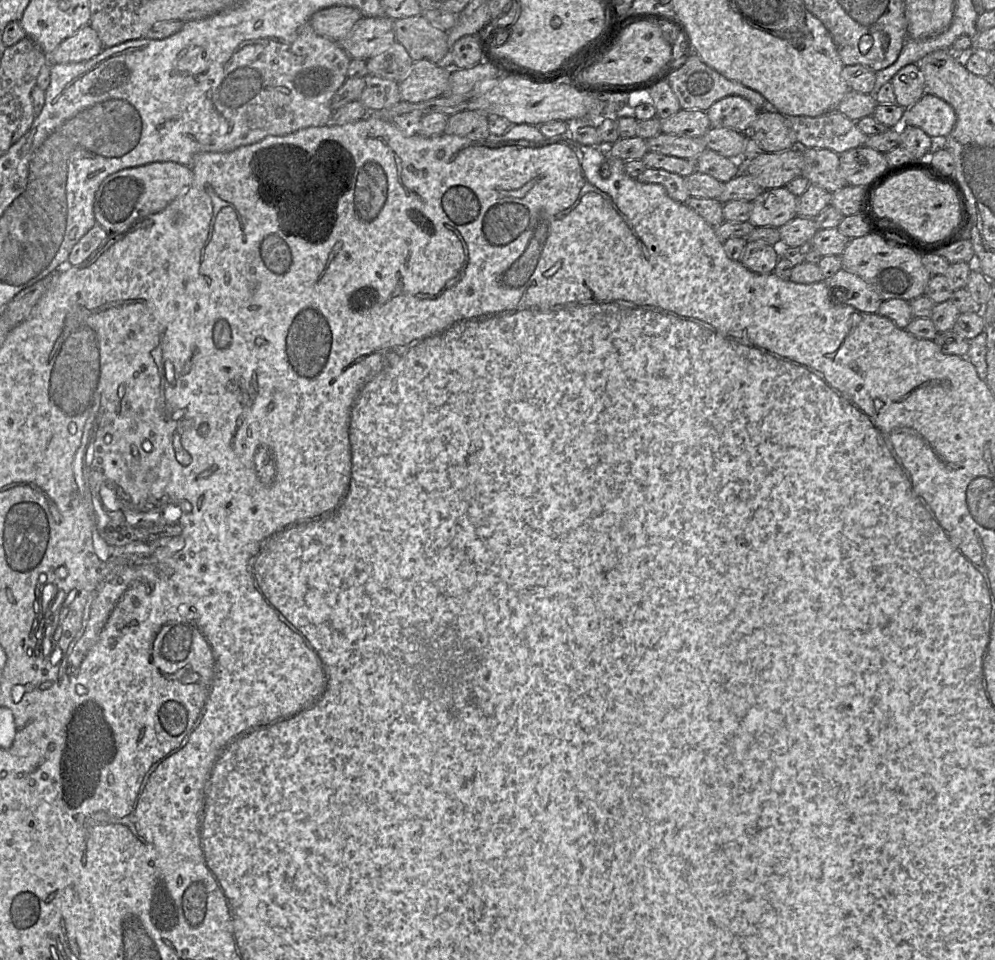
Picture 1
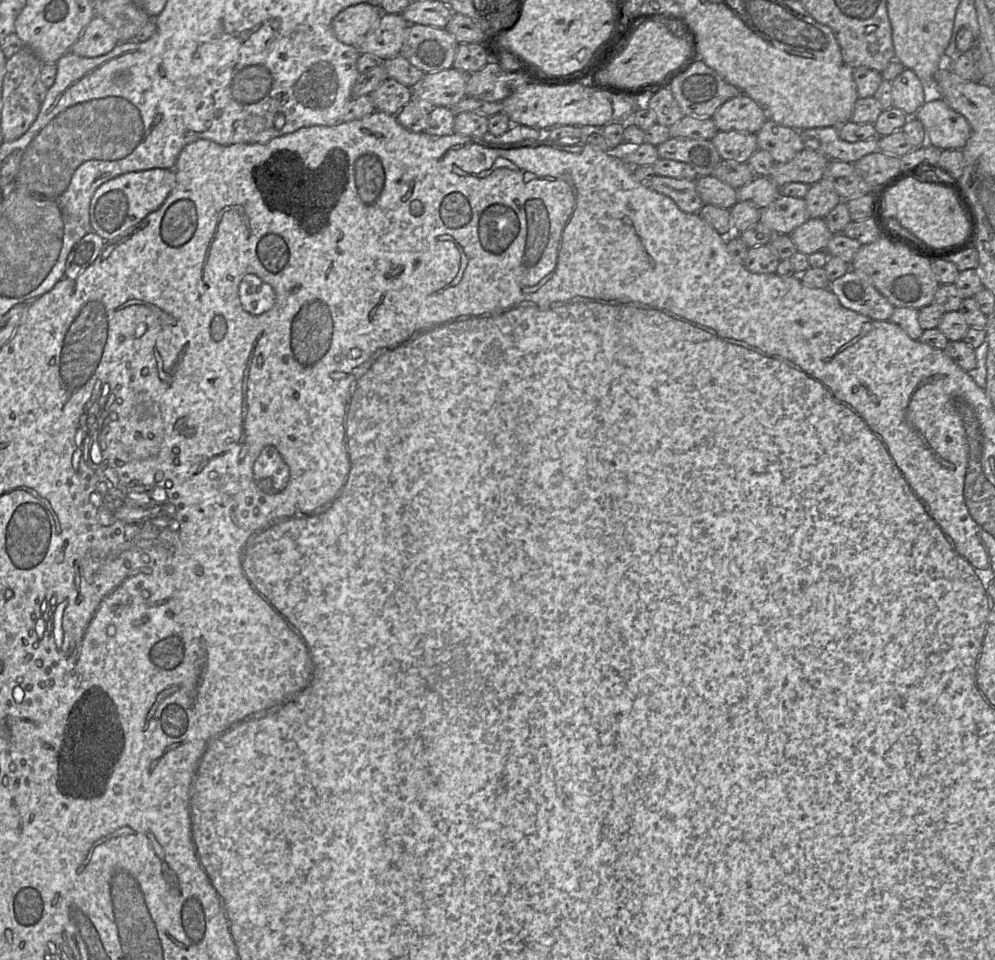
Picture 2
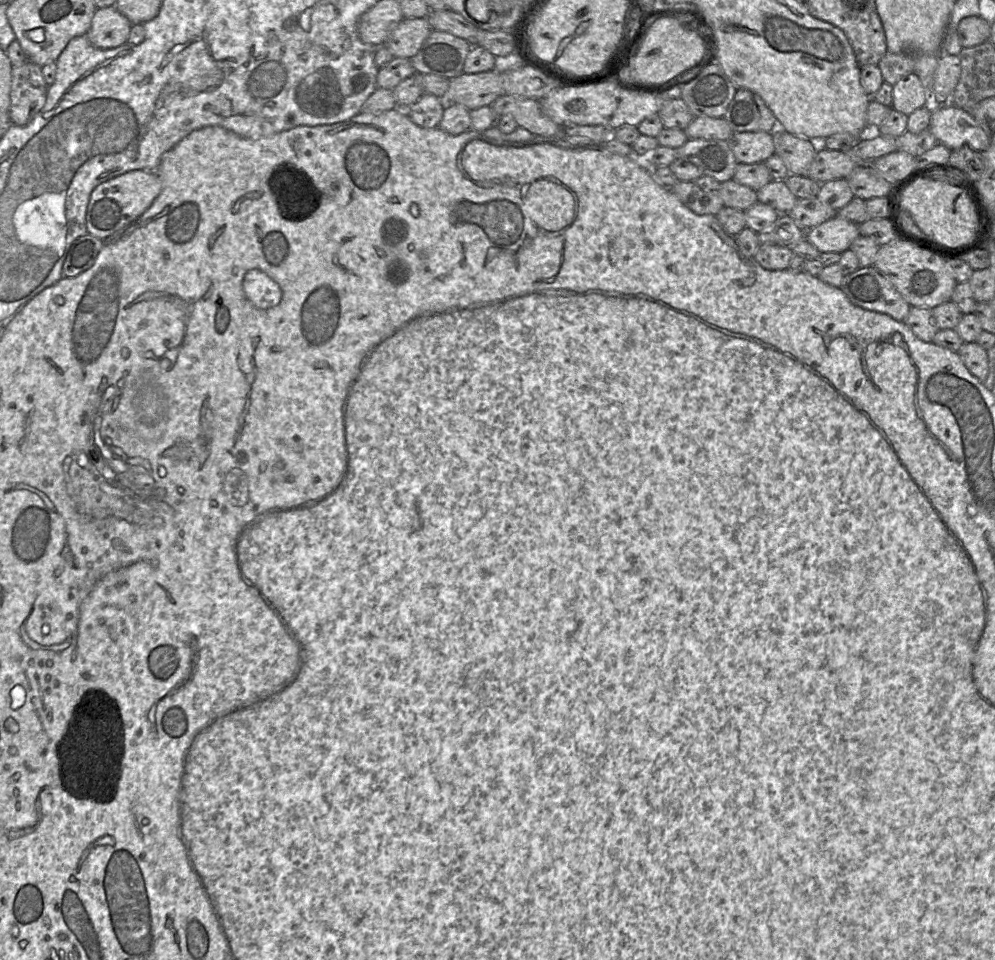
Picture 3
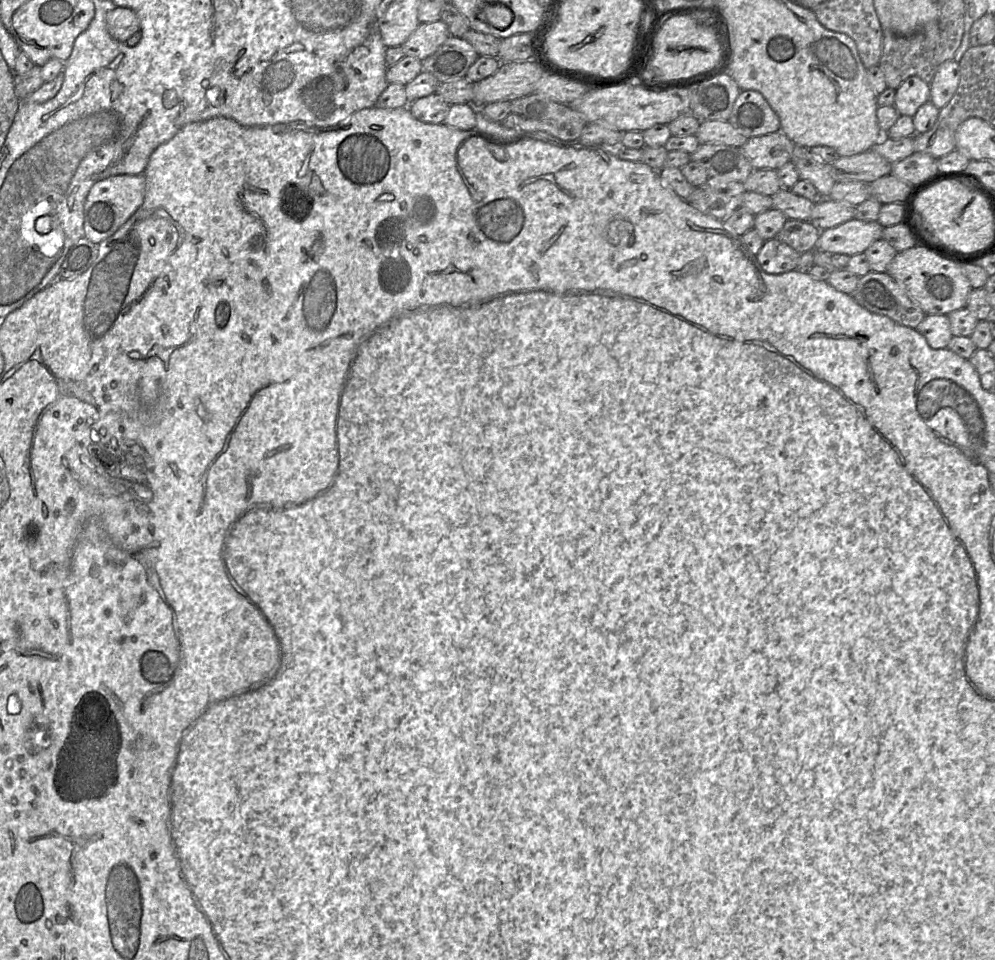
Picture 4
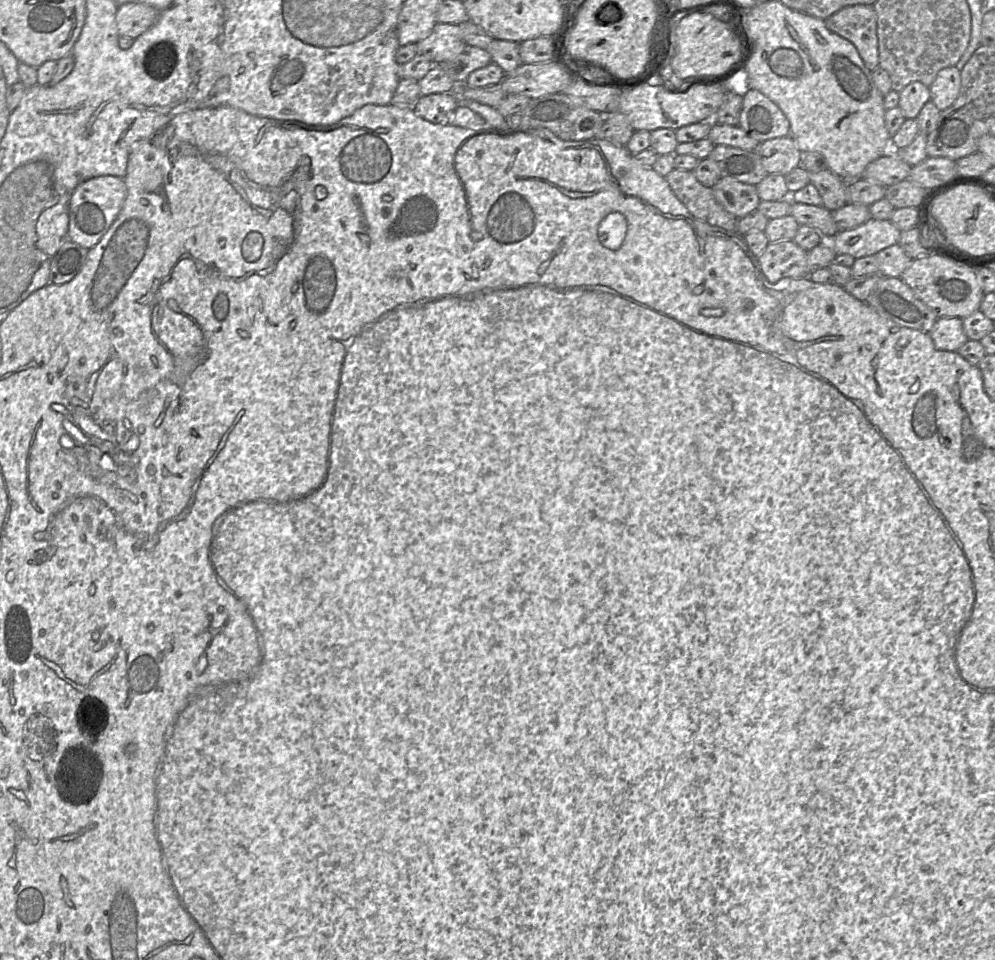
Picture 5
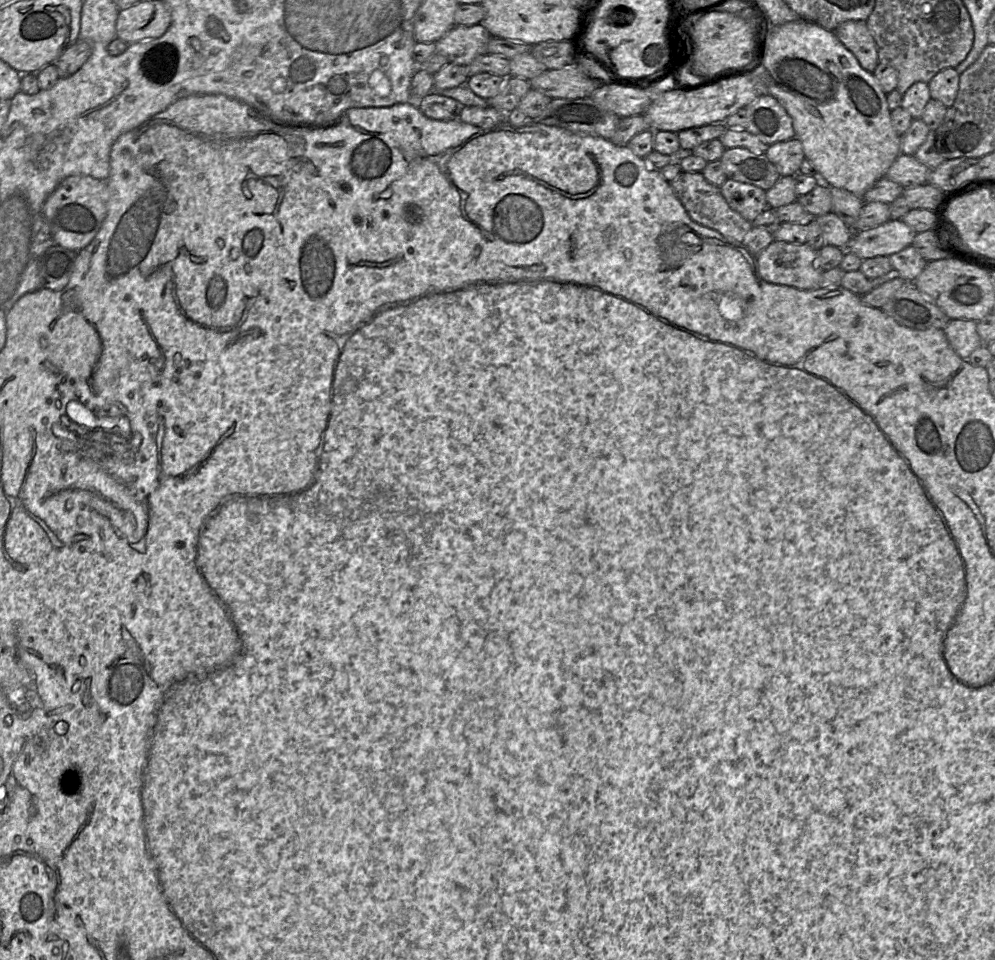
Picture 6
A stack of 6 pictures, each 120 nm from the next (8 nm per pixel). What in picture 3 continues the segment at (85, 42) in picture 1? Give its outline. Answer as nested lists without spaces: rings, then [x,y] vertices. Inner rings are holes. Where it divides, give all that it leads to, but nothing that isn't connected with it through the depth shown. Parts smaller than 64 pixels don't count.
[[[115,6],[97,8],[85,34],[99,49],[111,49],[127,43],[132,23]]]

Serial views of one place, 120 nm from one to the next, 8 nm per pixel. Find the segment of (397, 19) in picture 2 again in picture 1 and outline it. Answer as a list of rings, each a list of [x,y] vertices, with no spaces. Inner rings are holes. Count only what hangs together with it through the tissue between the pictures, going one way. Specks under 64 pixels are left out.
[[[363,16],[344,39],[335,42],[340,44],[351,59],[367,60],[383,52],[395,41],[391,18]]]

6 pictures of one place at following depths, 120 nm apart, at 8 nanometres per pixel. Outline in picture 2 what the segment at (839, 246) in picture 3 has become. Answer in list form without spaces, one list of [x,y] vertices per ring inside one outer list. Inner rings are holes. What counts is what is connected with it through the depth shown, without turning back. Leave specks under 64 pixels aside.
[[[811,218],[790,233],[797,251],[810,255],[825,250],[834,234],[823,218]]]

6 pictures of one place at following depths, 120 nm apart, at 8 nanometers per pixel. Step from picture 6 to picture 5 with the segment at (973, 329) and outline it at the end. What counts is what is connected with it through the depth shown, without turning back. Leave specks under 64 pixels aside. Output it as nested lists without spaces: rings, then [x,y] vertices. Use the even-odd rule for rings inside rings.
[[[959,317],[938,318],[928,333],[937,350],[955,352],[968,340]]]

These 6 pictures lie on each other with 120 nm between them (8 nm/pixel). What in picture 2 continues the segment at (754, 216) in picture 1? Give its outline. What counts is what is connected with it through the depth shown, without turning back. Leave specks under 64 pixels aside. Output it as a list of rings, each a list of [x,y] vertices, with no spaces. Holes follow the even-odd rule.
[[[780,195],[761,210],[760,223],[779,234],[788,234],[809,219],[804,198]]]

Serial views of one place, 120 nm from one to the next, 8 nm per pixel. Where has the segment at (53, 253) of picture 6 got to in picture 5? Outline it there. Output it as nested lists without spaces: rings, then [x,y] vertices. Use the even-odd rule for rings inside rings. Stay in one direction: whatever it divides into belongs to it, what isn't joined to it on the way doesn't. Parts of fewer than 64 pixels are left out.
[[[72,241],[66,242],[51,257],[50,283],[62,285],[71,281],[86,262],[89,250]]]

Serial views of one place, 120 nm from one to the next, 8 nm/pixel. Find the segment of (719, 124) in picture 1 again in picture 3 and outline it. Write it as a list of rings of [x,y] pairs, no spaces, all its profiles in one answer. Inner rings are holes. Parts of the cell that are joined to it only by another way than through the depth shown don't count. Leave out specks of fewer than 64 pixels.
[[[739,88],[723,116],[733,132],[774,132],[777,118],[756,93]]]

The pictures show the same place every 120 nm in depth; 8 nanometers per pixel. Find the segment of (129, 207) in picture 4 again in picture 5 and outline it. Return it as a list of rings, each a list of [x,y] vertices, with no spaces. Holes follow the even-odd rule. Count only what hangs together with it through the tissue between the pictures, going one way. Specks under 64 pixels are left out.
[[[100,176],[79,184],[69,202],[69,241],[90,250],[108,231],[121,211],[127,196],[127,187],[123,178]]]

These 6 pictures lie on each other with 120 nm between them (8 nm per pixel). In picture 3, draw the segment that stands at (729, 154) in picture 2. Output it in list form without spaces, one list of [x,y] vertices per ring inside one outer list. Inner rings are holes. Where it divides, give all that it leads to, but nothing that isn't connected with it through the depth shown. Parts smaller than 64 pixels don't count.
[[[734,132],[727,142],[738,163],[762,163],[775,154],[773,132]]]

